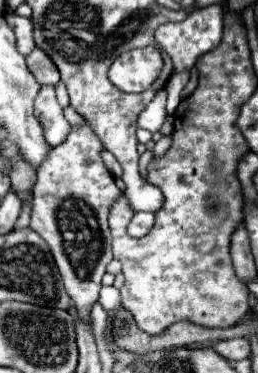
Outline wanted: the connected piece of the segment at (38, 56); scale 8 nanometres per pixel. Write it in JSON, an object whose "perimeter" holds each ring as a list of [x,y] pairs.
{"perimeter":[[[35,48],[35,50],[27,56],[27,66],[29,66],[31,74],[35,76],[35,80],[37,80],[39,84],[51,84],[53,88],[57,88],[57,84],[61,82],[61,76],[59,76],[55,64],[53,64],[51,58],[49,58],[43,50],[39,50],[39,48]]]}

